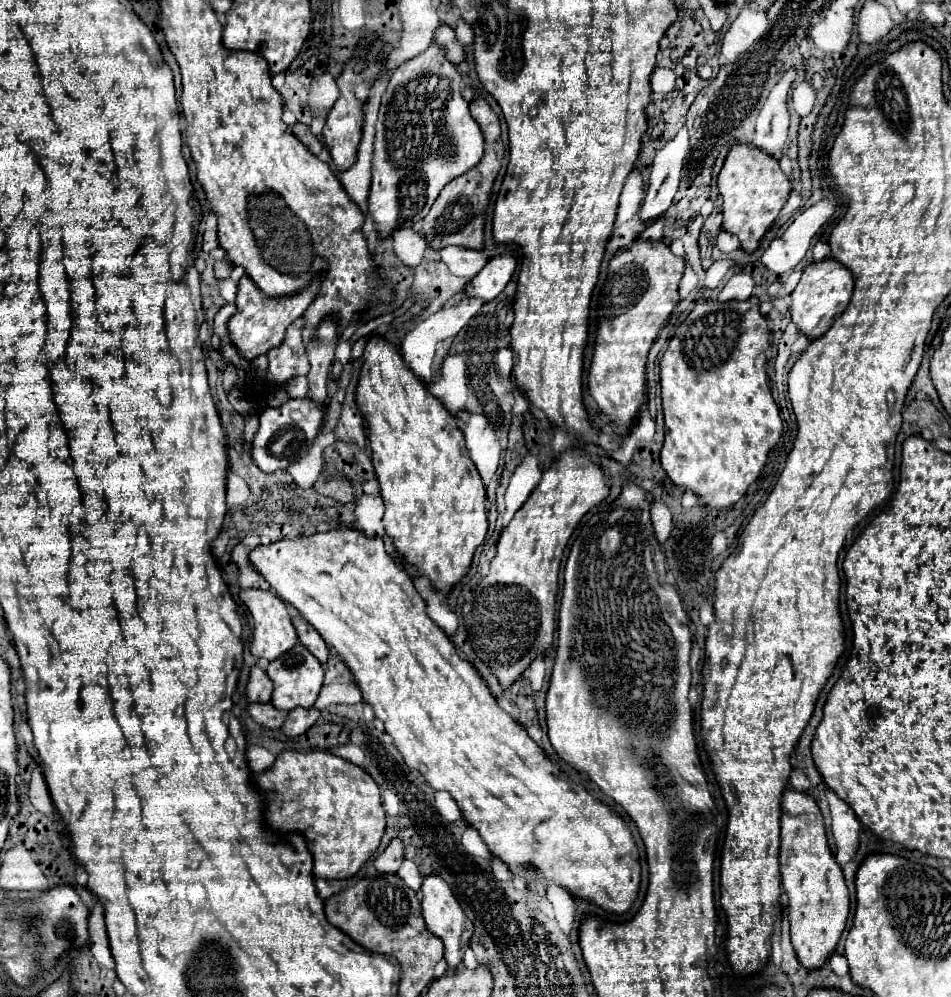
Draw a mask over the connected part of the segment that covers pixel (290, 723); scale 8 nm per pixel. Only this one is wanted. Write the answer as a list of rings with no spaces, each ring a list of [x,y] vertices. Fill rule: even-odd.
[[[296,708],[288,714],[288,720],[284,722],[282,730],[290,736],[300,736],[304,734],[320,716],[318,708]]]

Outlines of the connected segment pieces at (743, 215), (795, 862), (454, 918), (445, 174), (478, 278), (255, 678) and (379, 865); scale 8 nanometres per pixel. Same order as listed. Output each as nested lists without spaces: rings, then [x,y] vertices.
[[[734,144],[718,174],[718,192],[722,196],[724,214],[722,228],[736,234],[740,238],[740,246],[746,252],[754,252],[764,232],[776,220],[790,190],[792,184],[788,176],[780,170],[780,164],[774,156],[768,156],[764,150],[750,144]]]
[[[786,788],[782,798],[782,844],[780,874],[788,894],[788,918],[792,946],[806,968],[820,968],[834,952],[850,914],[850,896],[840,864],[828,846],[824,816],[808,792]]]
[[[428,874],[424,876],[424,882],[422,882],[422,916],[426,920],[426,926],[428,930],[438,936],[442,942],[444,942],[444,958],[448,962],[450,968],[458,966],[462,962],[462,954],[464,954],[464,946],[468,944],[472,932],[474,932],[474,926],[472,922],[468,920],[468,916],[464,914],[464,910],[460,908],[456,896],[452,894],[450,886],[436,874]]]
[[[430,46],[424,54],[404,62],[392,74],[378,112],[372,154],[372,184],[368,194],[368,214],[374,218],[374,226],[380,238],[388,238],[392,232],[408,228],[424,218],[440,190],[450,180],[476,166],[482,158],[484,136],[480,124],[468,112],[468,102],[460,96],[460,82],[462,78],[456,66],[446,60],[438,46]]]
[[[512,254],[490,258],[488,264],[466,284],[464,288],[466,296],[480,298],[484,302],[494,300],[512,278],[514,268],[516,268],[516,258]]]
[[[254,666],[252,672],[250,672],[250,682],[248,682],[248,688],[246,688],[246,694],[248,694],[248,702],[270,702],[272,698],[272,680],[268,678],[268,674]]]
[[[394,838],[388,844],[388,848],[374,860],[374,866],[378,872],[396,872],[402,862],[404,862],[404,840]]]

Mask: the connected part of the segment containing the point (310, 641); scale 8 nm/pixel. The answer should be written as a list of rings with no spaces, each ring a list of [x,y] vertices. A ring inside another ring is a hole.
[[[288,606],[288,610],[290,610],[290,616],[292,616],[292,622],[294,622],[294,626],[296,626],[296,632],[298,632],[300,642],[320,660],[320,664],[322,664],[324,670],[326,670],[326,662],[328,662],[328,654],[330,654],[328,644],[326,644],[326,642],[322,640],[322,636],[304,620],[304,616],[300,616],[300,612],[296,612],[296,608]]]

